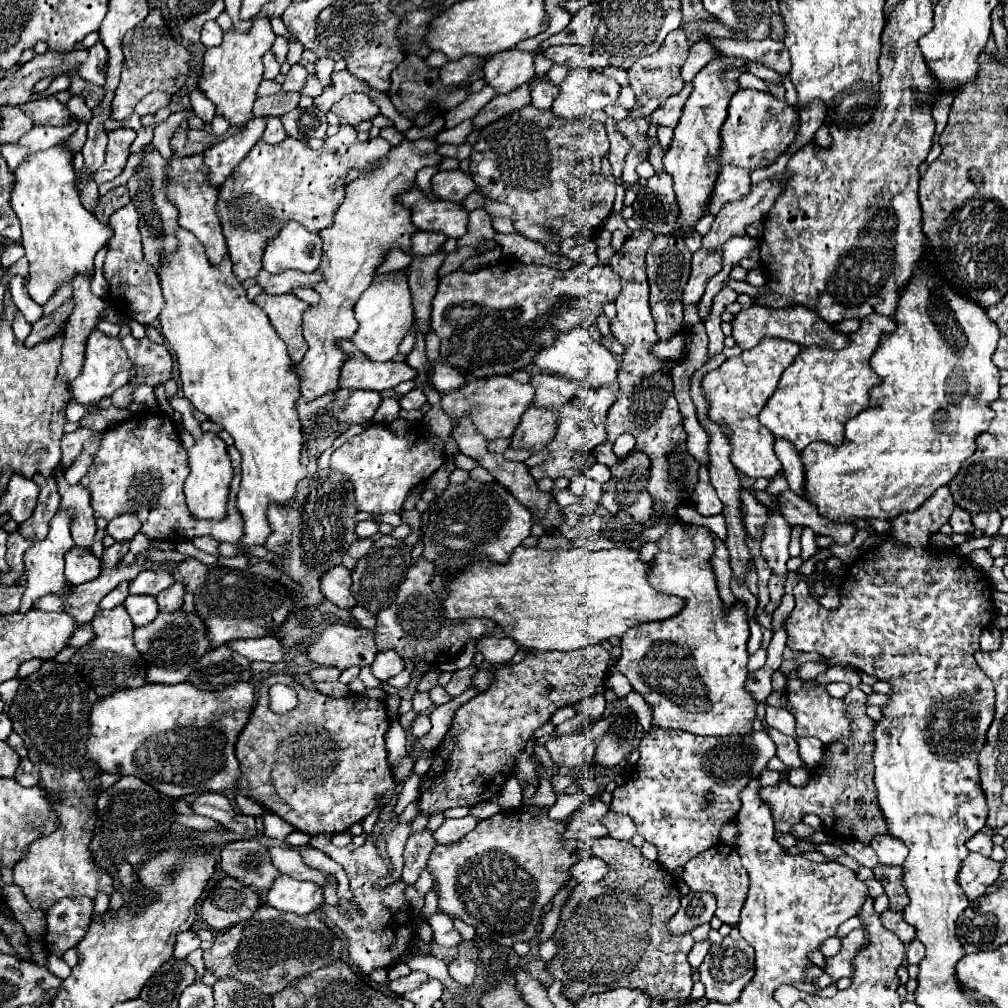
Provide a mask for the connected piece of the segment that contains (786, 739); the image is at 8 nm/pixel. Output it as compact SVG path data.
M768 728L768 736L774 740L774 744L778 746L776 756L786 764L786 768L794 770L794 768L804 768L806 764L802 762L800 754L798 754L798 744L792 736L784 736L774 728Z

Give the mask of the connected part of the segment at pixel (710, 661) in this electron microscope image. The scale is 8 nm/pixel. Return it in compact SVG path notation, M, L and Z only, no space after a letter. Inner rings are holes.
M672 522L668 532L658 540L660 552L652 560L650 584L664 592L686 600L682 614L664 622L648 622L628 630L622 638L622 656L618 660L618 670L628 678L632 688L642 694L642 698L652 706L652 726L664 730L688 730L698 736L750 736L754 732L752 722L756 720L758 702L746 690L748 680L748 652L746 642L750 636L748 616L742 602L734 604L726 614L722 610L722 600L716 590L714 572L710 566L710 556L714 552L714 534L704 526Z

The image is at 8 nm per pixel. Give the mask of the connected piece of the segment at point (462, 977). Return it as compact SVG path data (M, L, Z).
M458 956L456 960L452 960L452 962L448 964L448 972L450 972L450 976L452 976L456 982L470 986L470 984L474 982L474 976L476 976L476 964L474 964L470 958Z

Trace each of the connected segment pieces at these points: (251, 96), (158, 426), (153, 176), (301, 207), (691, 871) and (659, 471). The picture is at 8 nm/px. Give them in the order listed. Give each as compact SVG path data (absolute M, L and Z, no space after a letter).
M256 14L252 20L252 28L248 32L238 32L236 28L224 32L224 40L216 48L206 48L204 52L204 74L200 80L200 88L206 98L216 104L216 114L222 114L230 124L240 126L254 118L252 109L256 100L258 84L262 82L262 56L272 48L276 34L272 32L270 20L264 14Z
M140 410L134 412L128 420L116 422L104 432L92 432L88 428L74 430L62 438L62 468L72 466L78 454L84 450L88 440L100 436L100 448L94 454L94 462L88 468L80 484L90 490L94 516L108 520L108 514L132 512L142 522L142 532L150 540L168 540L182 542L196 536L212 536L222 542L236 542L242 534L240 514L236 514L236 492L240 484L240 452L234 446L228 446L228 456L232 460L234 478L230 482L226 518L222 520L198 520L186 506L184 500L184 480L188 478L186 450L178 438L176 424L168 414L160 410Z
M146 152L142 164L138 166L138 170L134 172L134 176L128 180L126 188L130 190L130 198L136 206L136 212L140 216L140 234L142 234L142 246L144 246L144 260L158 270L162 264L162 252L174 252L178 248L178 238L176 238L176 230L178 226L178 212L176 208L168 202L166 194L164 194L164 166L166 166L166 158L162 158L158 152Z
M340 126L340 132L326 138L320 150L310 150L296 138L286 138L280 144L258 140L242 160L242 174L232 174L224 184L236 186L236 194L222 194L222 202L216 206L236 278L242 282L260 272L268 238L272 238L288 218L298 220L310 232L320 232L330 226L332 214L344 198L342 182L346 172L356 168L358 174L368 174L388 150L390 144L384 138L360 142L352 126Z
M716 844L708 850L704 850L702 854L694 856L690 862L686 862L682 880L688 884L688 888L692 892L710 892L716 898L716 902L718 902L716 916L724 924L730 924L730 926L738 924L740 910L742 910L742 904L744 904L746 894L748 894L748 874L740 866L740 858L738 858L734 846Z
M642 230L638 234L632 234L630 238L626 238L622 250L616 252L610 260L612 270L618 270L620 280L622 280L622 290L616 300L618 316L614 318L614 322L610 322L610 328L612 328L614 338L626 346L626 354L622 356L620 374L618 374L620 398L608 410L606 432L608 432L610 442L614 442L620 434L628 432L636 438L636 448L648 452L648 456L652 458L648 492L652 494L654 500L664 502L662 512L676 514L680 496L678 496L676 484L668 482L666 454L670 454L674 450L674 444L686 440L686 432L682 428L682 416L678 412L678 402L672 394L672 380L670 380L670 376L666 376L660 370L660 366L664 362L672 362L672 366L676 366L678 360L658 360L650 350L652 344L658 342L658 338L656 338L656 330L654 330L654 318L650 314L650 304L648 304L648 280L646 280L644 258L646 258L646 250L652 246L654 238L656 238L656 234L652 230Z

